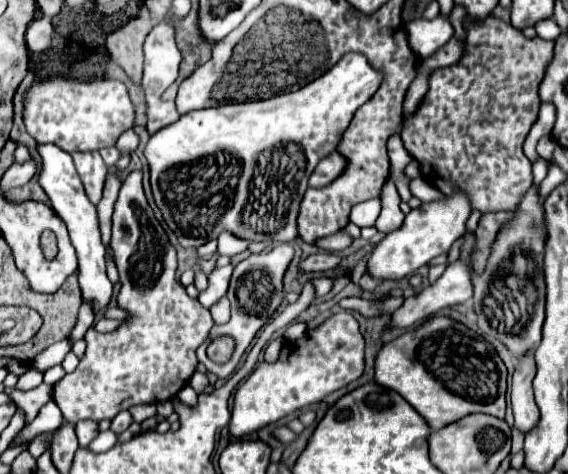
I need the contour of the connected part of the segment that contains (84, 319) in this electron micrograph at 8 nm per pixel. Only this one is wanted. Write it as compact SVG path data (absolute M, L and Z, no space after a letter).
M83 300L81 306L79 306L77 324L75 324L73 332L71 332L71 340L73 340L73 342L79 340L79 338L83 338L85 332L87 332L87 328L93 326L93 322L95 322L95 316L93 316L93 314L95 314L95 312L93 312L93 308L91 308L91 302L87 304L87 300Z

